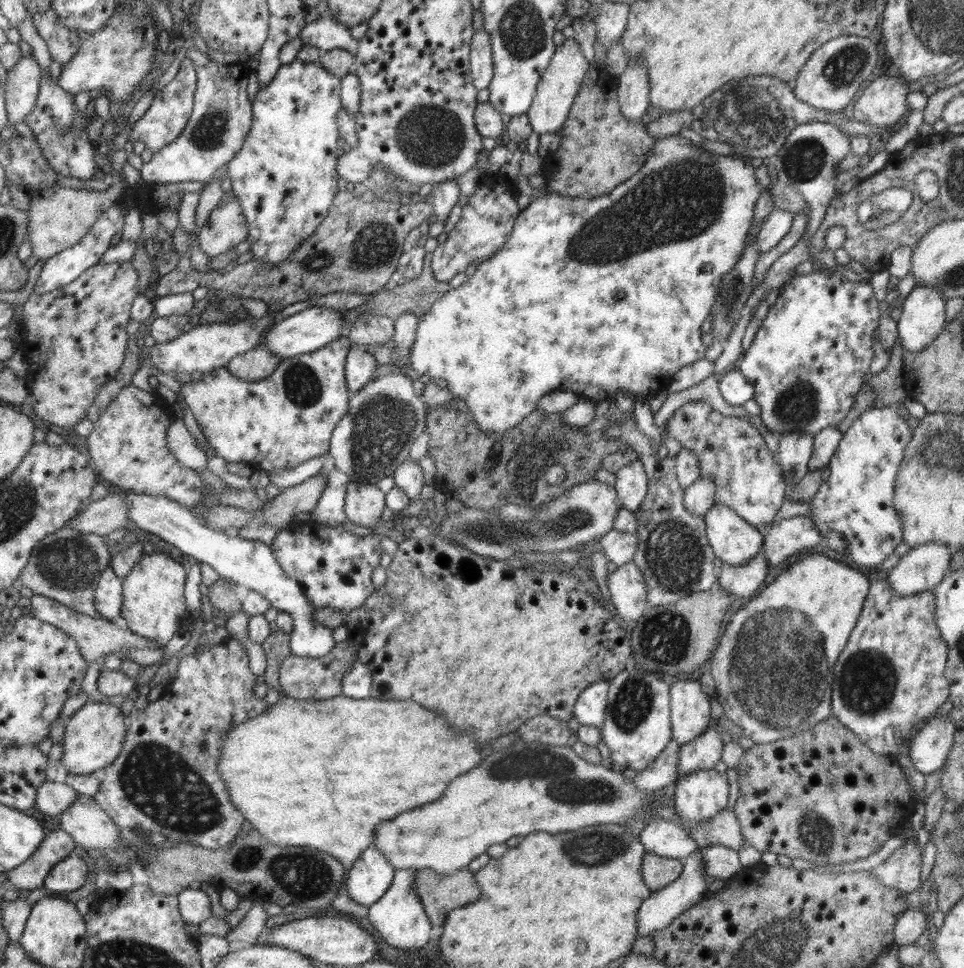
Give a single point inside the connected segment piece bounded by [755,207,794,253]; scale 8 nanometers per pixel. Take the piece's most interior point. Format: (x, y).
(778, 222)

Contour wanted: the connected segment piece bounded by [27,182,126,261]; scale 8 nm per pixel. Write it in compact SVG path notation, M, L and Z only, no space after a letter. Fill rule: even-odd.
M118 182L105 191L91 191L86 189L72 189L65 188L58 184L49 186L44 189L41 194L34 196L30 203L29 209L29 221L27 226L28 238L30 238L30 244L32 252L38 256L38 258L44 261L55 254L58 254L61 250L67 249L70 246L74 246L80 239L94 226L94 223L99 220L101 216L107 211L109 206L112 206L119 200L126 189L124 182Z

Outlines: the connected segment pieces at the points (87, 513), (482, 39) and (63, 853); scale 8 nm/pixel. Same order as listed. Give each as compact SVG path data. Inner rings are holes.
M110 492L105 498L91 501L88 509L84 509L84 512L68 523L68 528L82 534L106 537L126 525L131 525L128 520L128 506L122 496Z
M476 30L470 49L472 83L476 91L488 89L494 76L494 58L488 34L485 31Z
M62 829L45 834L38 849L22 864L5 873L16 889L42 888L48 871L68 855L73 854L75 840Z

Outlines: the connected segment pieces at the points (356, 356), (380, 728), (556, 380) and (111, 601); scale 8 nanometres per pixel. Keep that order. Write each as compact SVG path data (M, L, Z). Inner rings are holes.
M352 345L349 348L345 364L345 379L349 397L353 397L373 380L372 372L376 365L378 365L377 360L364 347Z
M342 694L324 700L296 700L288 696L282 697L272 705L268 705L262 714L249 718L232 727L227 732L221 746L221 758L218 761L218 774L224 779L227 791L230 792L230 800L238 808L244 820L251 822L252 826L267 838L272 844L278 846L305 846L331 854L343 863L346 871L353 862L373 844L375 828L380 822L392 820L397 814L406 810L412 810L417 806L436 802L456 776L466 774L483 761L482 750L472 738L472 734L460 734L458 730L452 730L448 724L444 728L444 720L440 714L434 714L432 710L424 710L424 706L409 700L380 700L379 698L364 698L356 700Z
M680 134L668 135L659 139L655 139L654 148L648 156L648 160L644 162L642 168L633 174L628 180L625 180L621 185L612 189L610 194L606 196L597 196L596 198L587 199L585 196L580 197L567 197L560 193L540 193L538 197L532 198L529 206L519 212L516 217L510 238L506 241L506 244L492 255L488 260L480 262L476 267L476 272L472 276L468 276L468 281L457 287L456 289L450 288L449 293L444 294L432 308L420 317L419 325L417 326L416 338L414 344L409 350L409 363L413 370L414 375L424 378L425 380L434 381L442 378L446 380L447 387L452 395L460 398L464 406L471 412L476 424L479 426L479 430L484 432L495 432L496 434L504 433L506 430L510 430L517 424L520 424L534 409L537 408L538 401L545 394L563 394L578 396L579 398L586 398L597 402L599 400L607 400L618 391L626 391L630 393L634 400L648 401L653 396L656 396L660 391L667 391L667 384L672 380L672 376L676 374L676 371L681 366L692 364L697 360L705 358L704 342L702 342L702 334L700 326L707 316L710 316L712 312L712 306L714 306L716 299L716 293L720 289L720 283L722 277L728 274L728 271L732 270L736 263L740 260L740 257L745 251L745 242L747 242L747 234L751 228L753 228L753 214L760 195L763 191L762 187L756 180L754 175L754 168L750 163L750 158L743 157L734 158L734 156L721 156L720 154L712 154L707 151L703 146L695 145L692 141L689 141L685 137L681 137Z
M108 566L100 575L94 589L94 604L102 618L121 623L123 588L122 581Z

